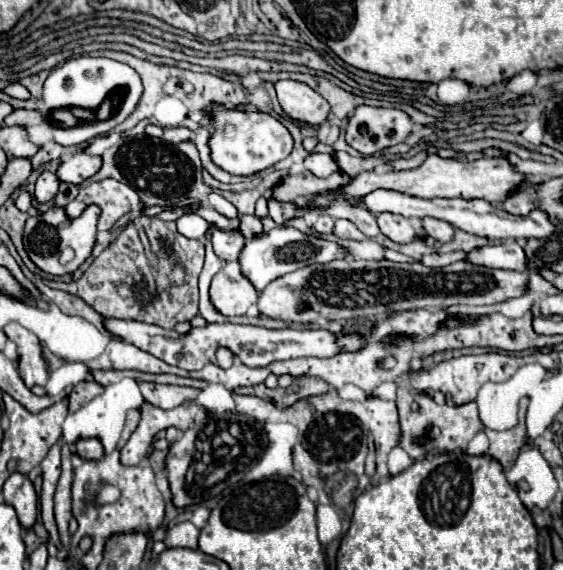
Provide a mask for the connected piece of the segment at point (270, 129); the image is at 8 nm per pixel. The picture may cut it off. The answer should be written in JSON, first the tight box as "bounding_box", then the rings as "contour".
{"bounding_box":[204,104,292,176],"contour":[[[210,104],[204,108],[212,116],[214,132],[208,138],[210,158],[222,170],[236,176],[252,176],[258,174],[276,162],[284,160],[292,152],[292,136],[288,128],[270,114],[264,112],[244,112],[236,108],[228,108],[224,104]]]}

